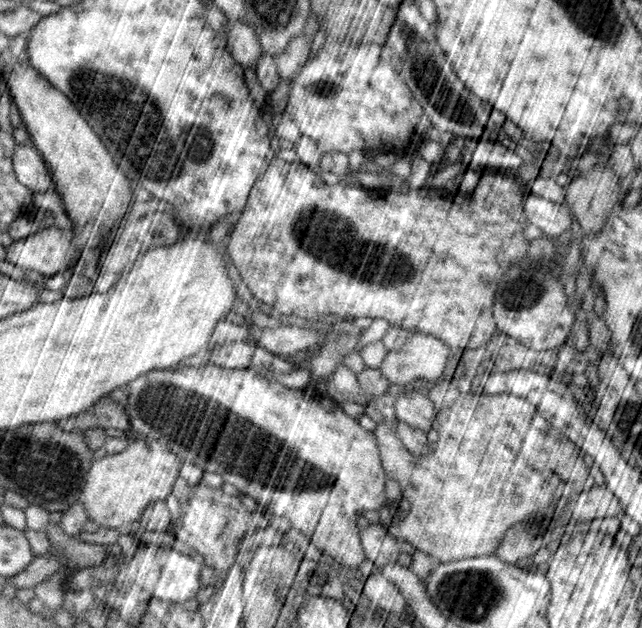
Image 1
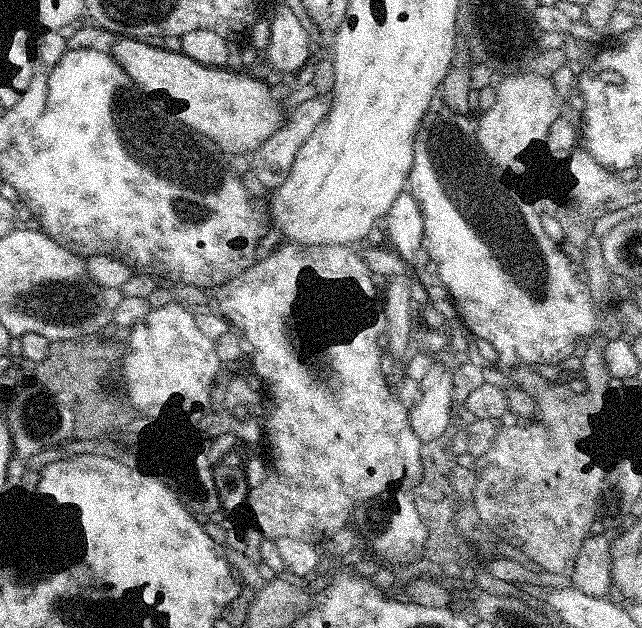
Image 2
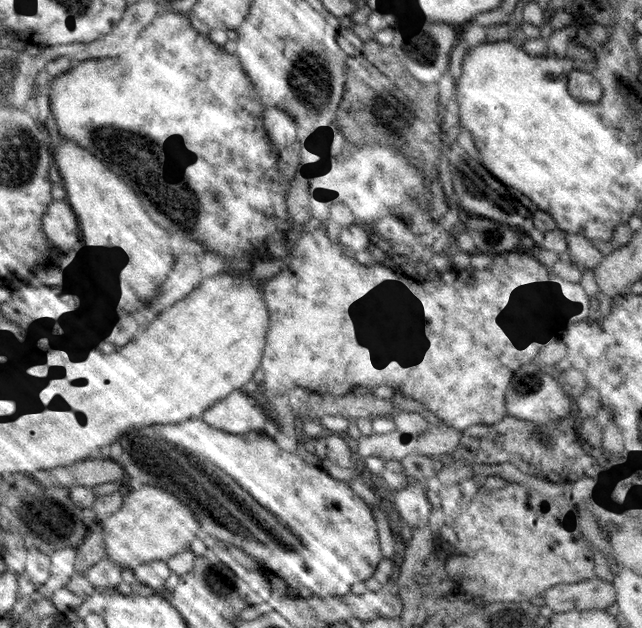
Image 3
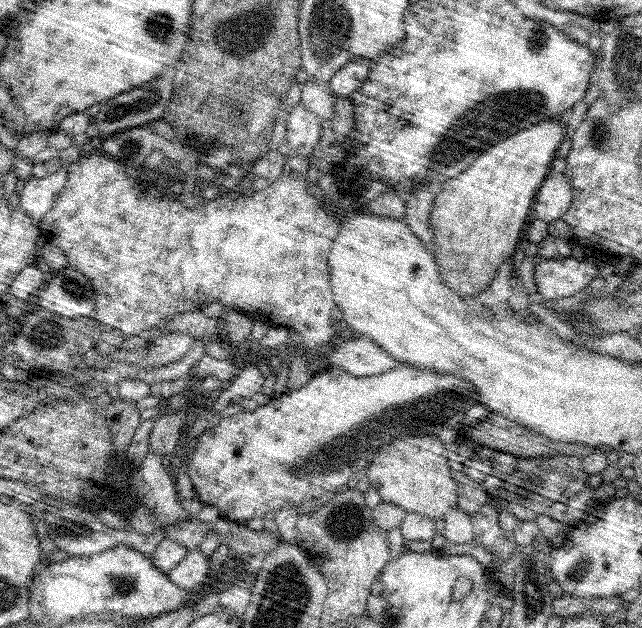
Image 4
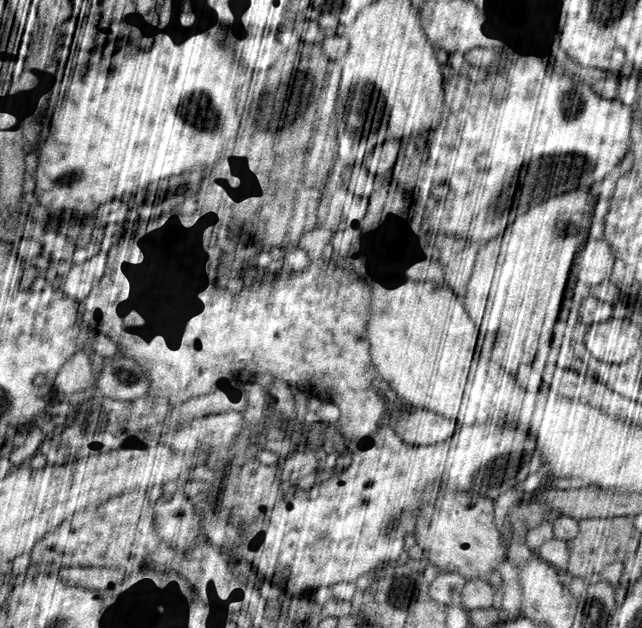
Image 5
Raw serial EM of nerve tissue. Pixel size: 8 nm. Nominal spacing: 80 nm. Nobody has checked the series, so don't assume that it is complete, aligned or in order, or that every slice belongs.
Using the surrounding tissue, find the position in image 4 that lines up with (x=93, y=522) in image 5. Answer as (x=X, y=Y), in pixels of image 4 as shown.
(x=39, y=435)

